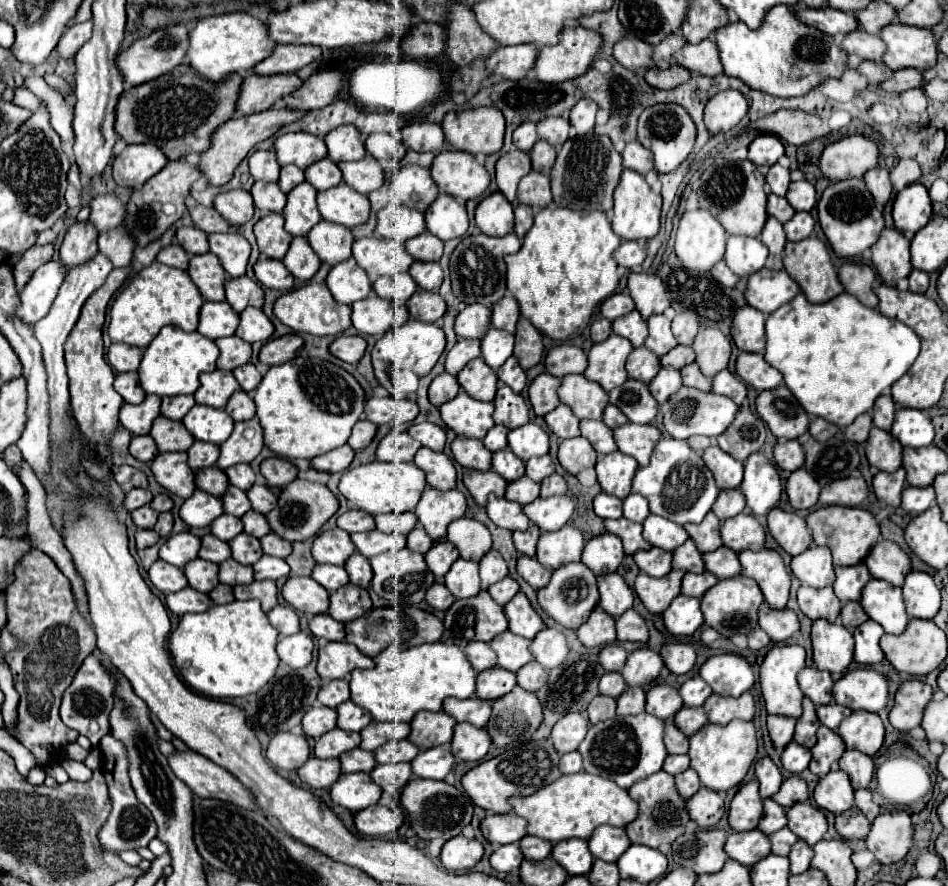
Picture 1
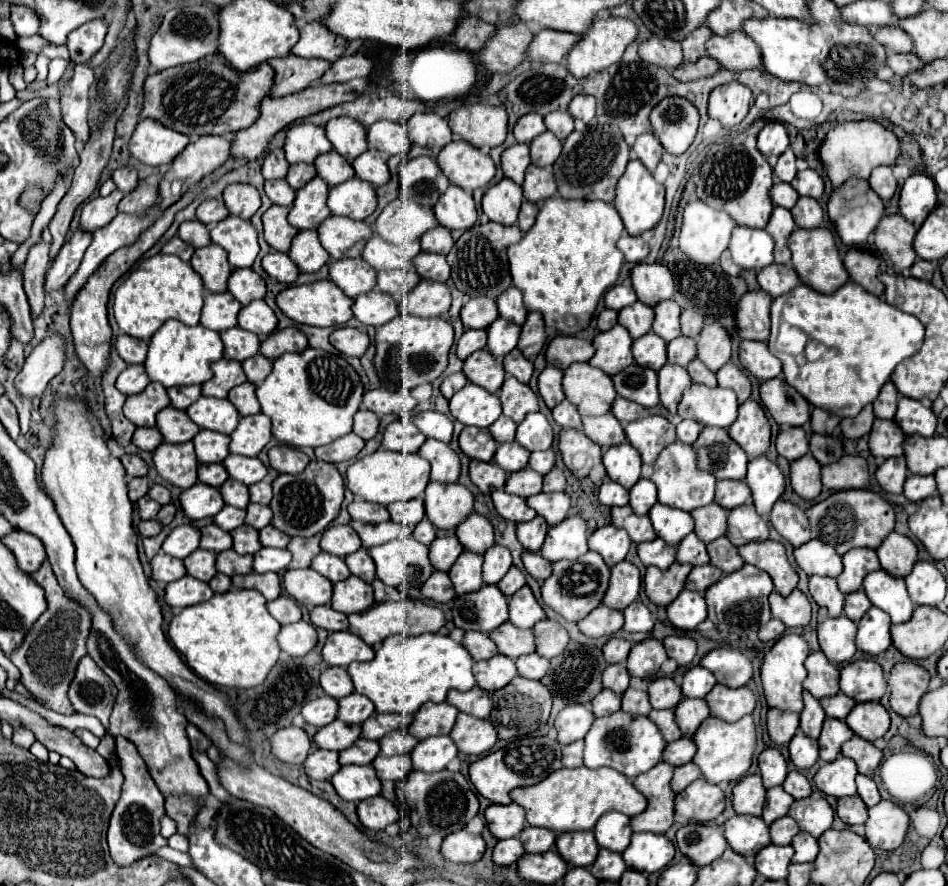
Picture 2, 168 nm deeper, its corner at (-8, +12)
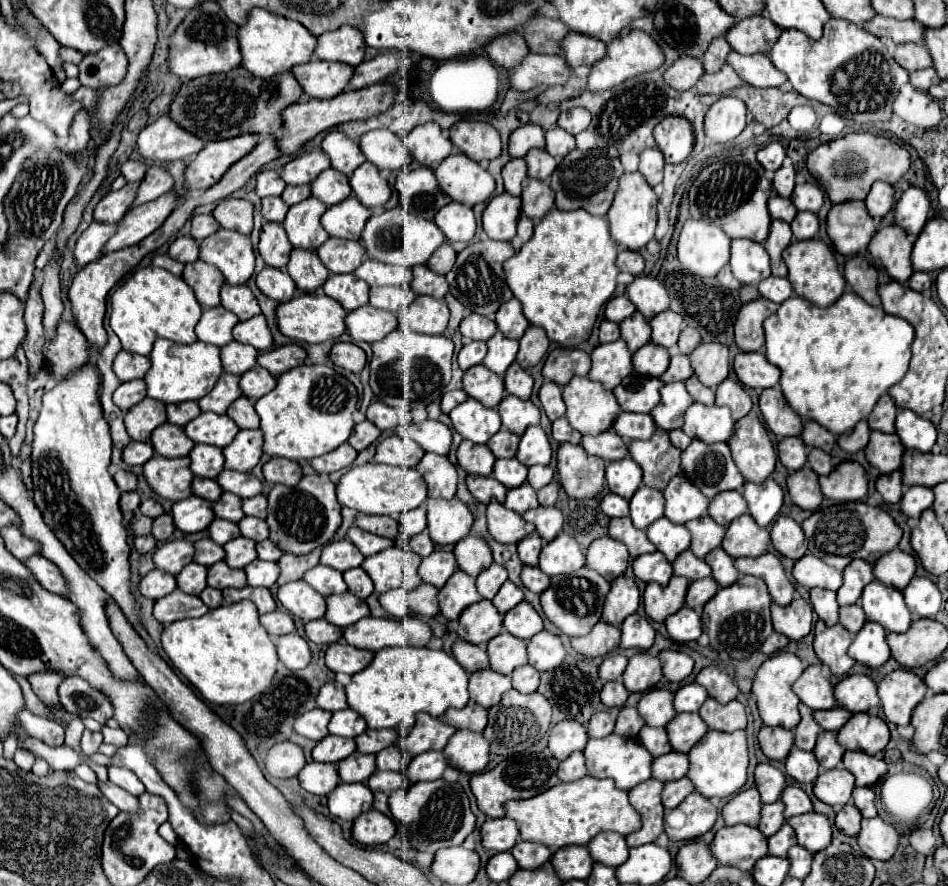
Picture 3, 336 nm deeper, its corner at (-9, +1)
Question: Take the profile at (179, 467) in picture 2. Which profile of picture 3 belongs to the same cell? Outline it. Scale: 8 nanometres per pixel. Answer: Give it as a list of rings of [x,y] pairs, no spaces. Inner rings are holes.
[[[155,455],[143,465],[143,473],[149,487],[157,495],[169,501],[181,501],[193,495],[191,481],[195,475],[189,469],[189,463],[191,463],[189,457],[167,459],[167,457]]]

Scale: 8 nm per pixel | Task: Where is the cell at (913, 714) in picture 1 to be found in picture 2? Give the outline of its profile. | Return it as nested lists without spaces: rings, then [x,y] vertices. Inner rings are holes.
[[[910,660],[894,664],[888,674],[892,710],[904,718],[916,716],[920,698],[928,690],[928,680],[930,674]]]

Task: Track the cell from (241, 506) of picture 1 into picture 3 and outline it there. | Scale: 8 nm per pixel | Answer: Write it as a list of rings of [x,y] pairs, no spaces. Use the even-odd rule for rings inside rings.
[[[231,493],[221,495],[221,499],[213,505],[213,513],[215,513],[215,517],[229,519],[233,523],[239,523],[245,517],[245,513],[241,509],[241,499],[237,495],[231,495]]]

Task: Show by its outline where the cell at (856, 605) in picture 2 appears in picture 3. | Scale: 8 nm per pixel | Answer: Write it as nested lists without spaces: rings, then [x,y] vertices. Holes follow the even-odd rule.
[[[853,603],[853,605],[849,605],[849,607],[841,607],[841,611],[839,611],[839,623],[849,631],[849,633],[857,633],[863,625],[865,625],[865,621],[867,621],[867,617],[865,617],[865,611],[863,611],[863,607],[859,605],[859,603]]]

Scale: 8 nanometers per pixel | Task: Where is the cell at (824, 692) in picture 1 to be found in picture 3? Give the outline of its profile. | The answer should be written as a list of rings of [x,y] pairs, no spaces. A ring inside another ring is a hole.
[[[821,665],[807,667],[801,675],[801,679],[797,679],[793,691],[811,709],[831,709],[831,707],[835,707],[833,685],[825,677],[825,671],[823,671]]]

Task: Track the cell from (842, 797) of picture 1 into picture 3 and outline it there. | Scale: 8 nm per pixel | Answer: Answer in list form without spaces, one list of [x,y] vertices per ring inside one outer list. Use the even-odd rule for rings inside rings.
[[[831,769],[831,771],[823,771],[813,787],[813,793],[819,801],[841,809],[843,805],[847,805],[851,801],[851,793],[855,789],[855,777],[843,769]]]

